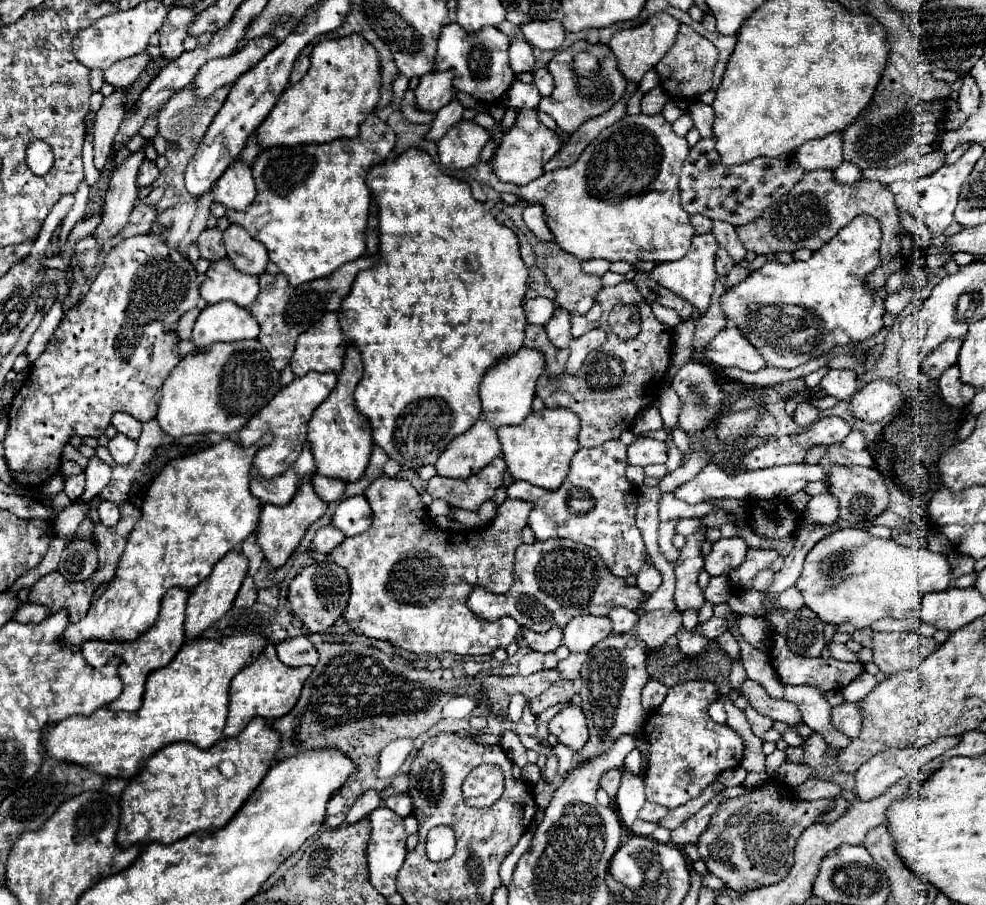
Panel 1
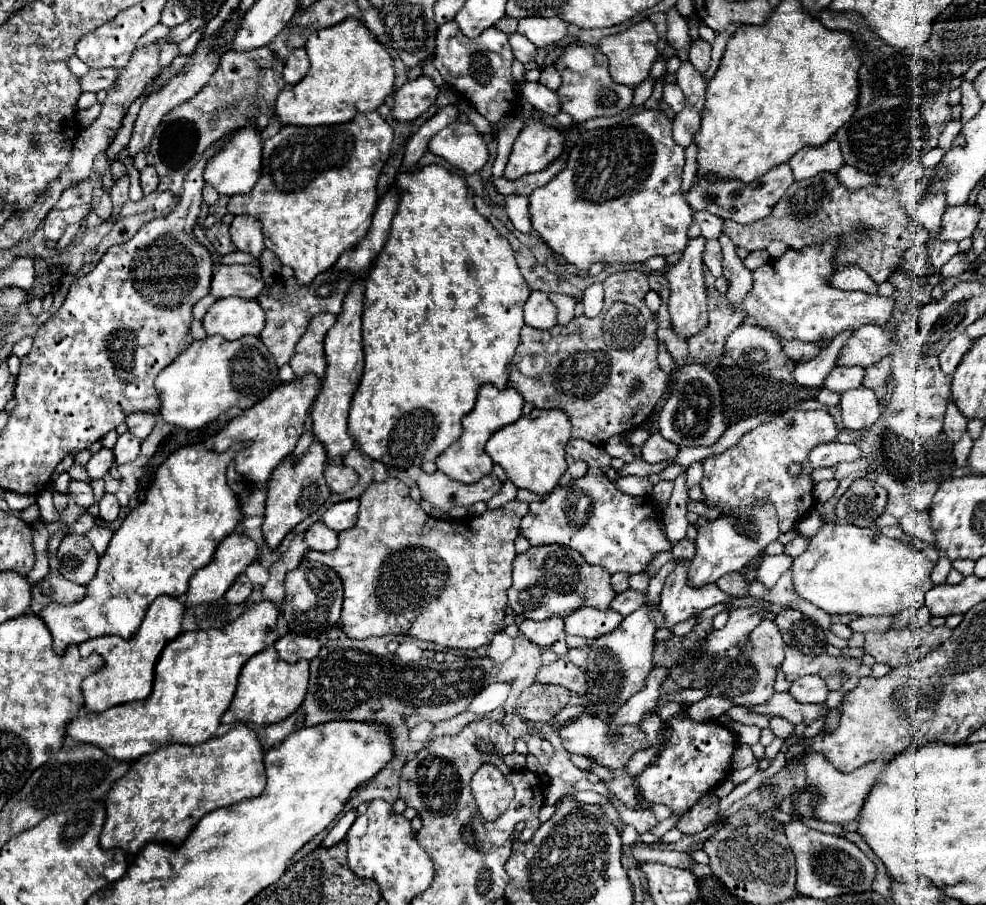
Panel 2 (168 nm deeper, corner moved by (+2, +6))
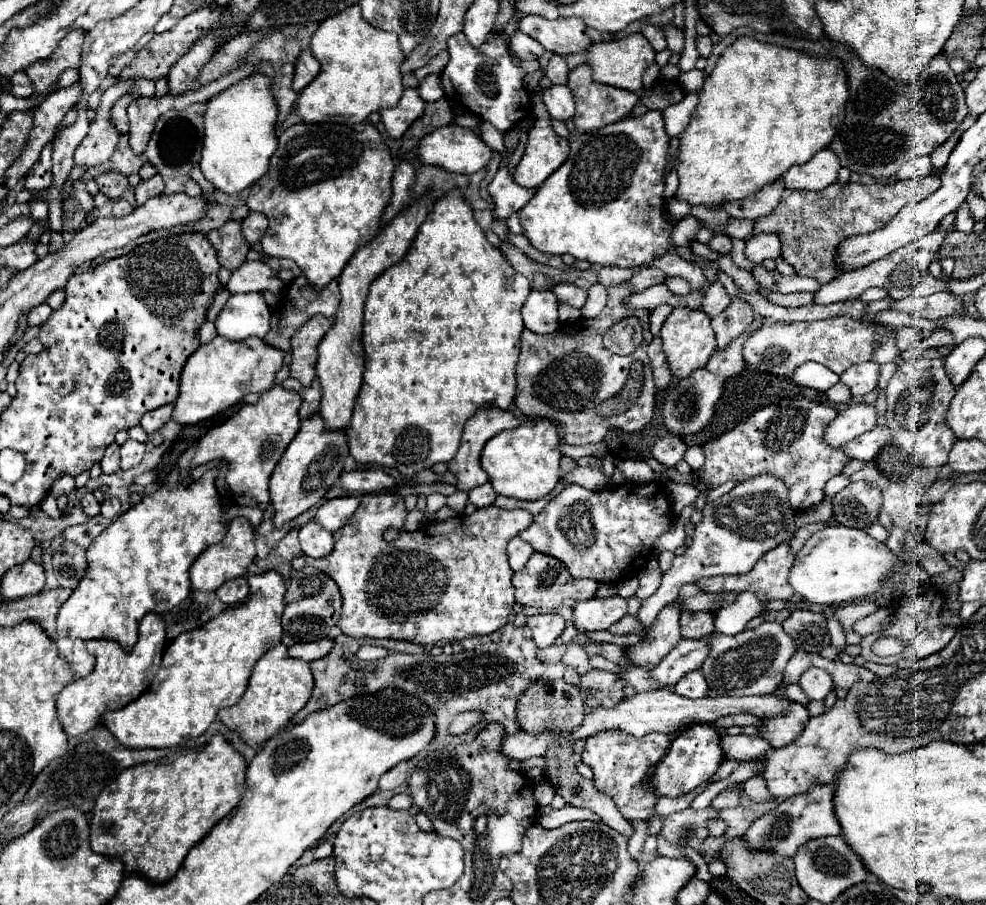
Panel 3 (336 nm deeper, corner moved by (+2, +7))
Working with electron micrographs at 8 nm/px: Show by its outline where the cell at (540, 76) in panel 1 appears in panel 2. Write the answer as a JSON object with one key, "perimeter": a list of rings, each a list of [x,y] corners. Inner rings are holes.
{"perimeter":[[[546,66],[542,68],[542,76],[540,76],[540,84],[544,84],[550,90],[556,90],[560,86],[560,74],[556,72],[554,66]]]}

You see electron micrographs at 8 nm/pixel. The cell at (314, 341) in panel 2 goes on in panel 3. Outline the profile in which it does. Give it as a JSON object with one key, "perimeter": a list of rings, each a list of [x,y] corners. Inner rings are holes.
{"perimeter":[[[312,317],[292,337],[294,359],[290,363],[290,377],[298,379],[304,387],[310,387],[312,379],[316,377],[318,343],[330,327],[332,321],[328,317]]]}

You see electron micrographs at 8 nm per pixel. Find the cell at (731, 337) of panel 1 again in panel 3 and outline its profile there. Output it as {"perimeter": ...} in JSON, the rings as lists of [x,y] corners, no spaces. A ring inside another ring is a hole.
{"perimeter":[[[832,317],[808,323],[768,323],[748,337],[744,343],[744,355],[748,367],[768,371],[772,375],[790,377],[806,361],[822,363],[830,371],[842,375],[852,365],[872,359],[874,349],[878,347],[878,329],[880,325],[876,323],[854,321],[850,317]]]}

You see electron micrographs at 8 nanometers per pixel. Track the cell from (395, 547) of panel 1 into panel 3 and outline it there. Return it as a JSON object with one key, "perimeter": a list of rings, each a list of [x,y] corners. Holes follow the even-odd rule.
{"perimeter":[[[372,493],[364,495],[360,507],[352,519],[334,533],[334,549],[324,559],[296,557],[292,567],[300,571],[312,565],[328,573],[342,593],[342,615],[338,627],[350,637],[374,637],[374,639],[400,639],[420,645],[434,645],[438,641],[460,641],[474,635],[490,635],[508,623],[508,615],[514,605],[512,569],[506,557],[506,545],[522,529],[532,523],[532,515],[524,509],[498,509],[494,505],[476,509],[472,515],[458,515],[455,521],[430,521],[416,531],[404,531],[406,521],[404,499],[394,493]],[[386,529],[398,529],[394,541],[384,539]]]}

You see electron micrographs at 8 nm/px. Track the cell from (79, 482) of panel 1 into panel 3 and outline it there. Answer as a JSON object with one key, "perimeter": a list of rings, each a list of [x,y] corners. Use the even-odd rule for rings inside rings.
{"perimeter":[[[86,493],[86,495],[82,497],[80,505],[82,505],[82,509],[84,509],[84,513],[86,513],[88,517],[96,517],[96,515],[100,515],[100,503],[96,501],[96,497],[94,497],[92,493]]]}

